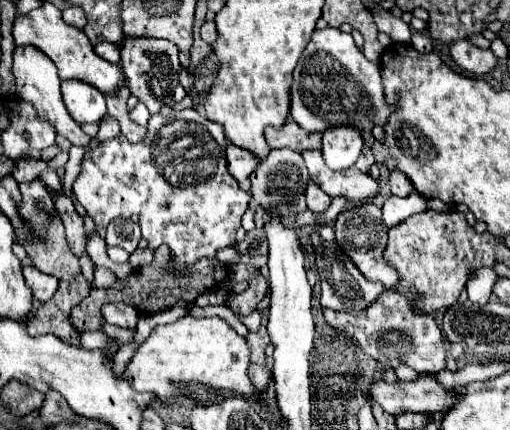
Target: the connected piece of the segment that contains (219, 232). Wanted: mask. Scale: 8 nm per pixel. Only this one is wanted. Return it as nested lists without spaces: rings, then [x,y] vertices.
[[[182,109],[168,115],[152,115],[148,135],[144,141],[132,145],[122,135],[102,141],[96,149],[88,151],[82,163],[82,173],[74,181],[74,195],[86,213],[94,219],[96,229],[106,229],[110,221],[126,217],[140,225],[142,237],[150,249],[168,245],[176,255],[176,265],[190,267],[202,257],[214,257],[218,249],[236,243],[240,219],[248,209],[250,193],[242,191],[238,181],[226,167],[226,137],[218,123],[208,121],[196,109]]]

